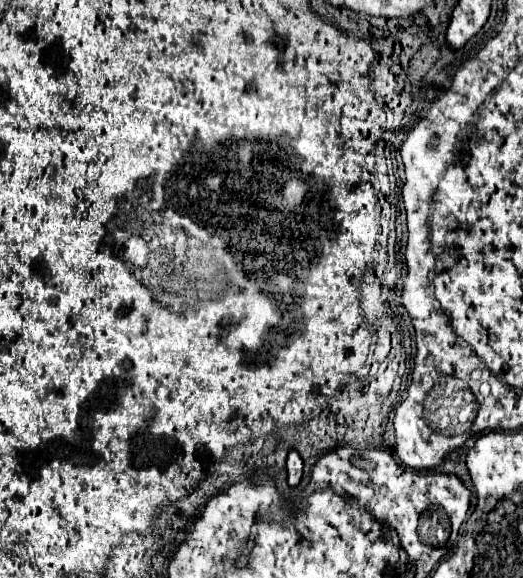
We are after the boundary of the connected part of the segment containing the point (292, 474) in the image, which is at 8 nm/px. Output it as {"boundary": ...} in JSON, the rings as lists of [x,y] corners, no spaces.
{"boundary":[[[289,449],[287,453],[287,473],[289,473],[289,485],[295,487],[301,481],[303,473],[303,461],[295,449]]]}

